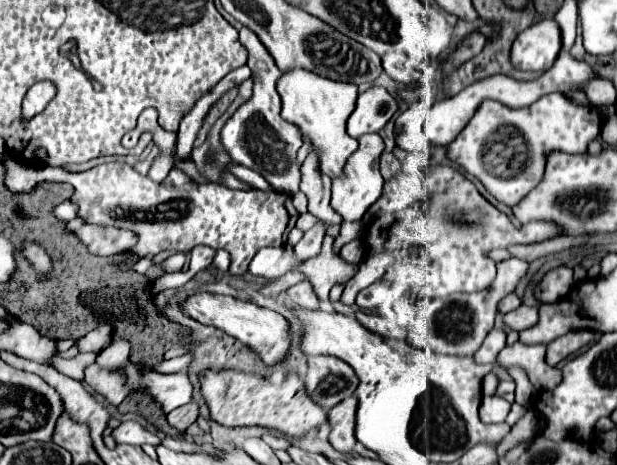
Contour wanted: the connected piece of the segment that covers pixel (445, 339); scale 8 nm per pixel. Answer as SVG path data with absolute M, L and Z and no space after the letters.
M507 258L497 264L497 278L489 290L473 292L473 294L451 294L447 298L435 298L427 304L427 320L431 322L425 350L437 354L451 354L451 356L471 356L477 352L477 346L485 340L489 330L493 328L497 316L497 304L501 298L511 294L517 282L527 272L527 262L519 258Z

